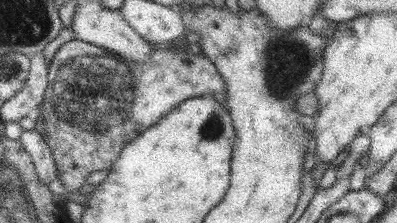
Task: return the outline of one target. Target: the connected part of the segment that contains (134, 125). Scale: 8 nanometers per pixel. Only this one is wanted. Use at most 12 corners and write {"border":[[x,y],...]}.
{"border":[[72,39],[40,135],[66,193],[180,102],[226,92],[196,50]]}

